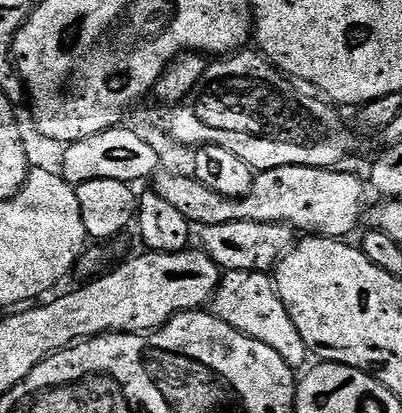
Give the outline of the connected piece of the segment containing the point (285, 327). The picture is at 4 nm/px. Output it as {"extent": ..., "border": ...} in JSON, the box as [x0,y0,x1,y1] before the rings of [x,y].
{"extent":[209,271,309,369],"border":[[[228,271],[219,280],[219,288],[209,304],[209,310],[225,325],[245,333],[245,337],[253,337],[253,341],[261,341],[261,345],[269,345],[269,349],[277,349],[281,361],[293,369],[308,366],[309,352],[301,333],[297,333],[297,325],[293,325],[293,317],[289,317],[289,309],[285,309],[285,301],[275,288],[275,280],[266,271]]]}

